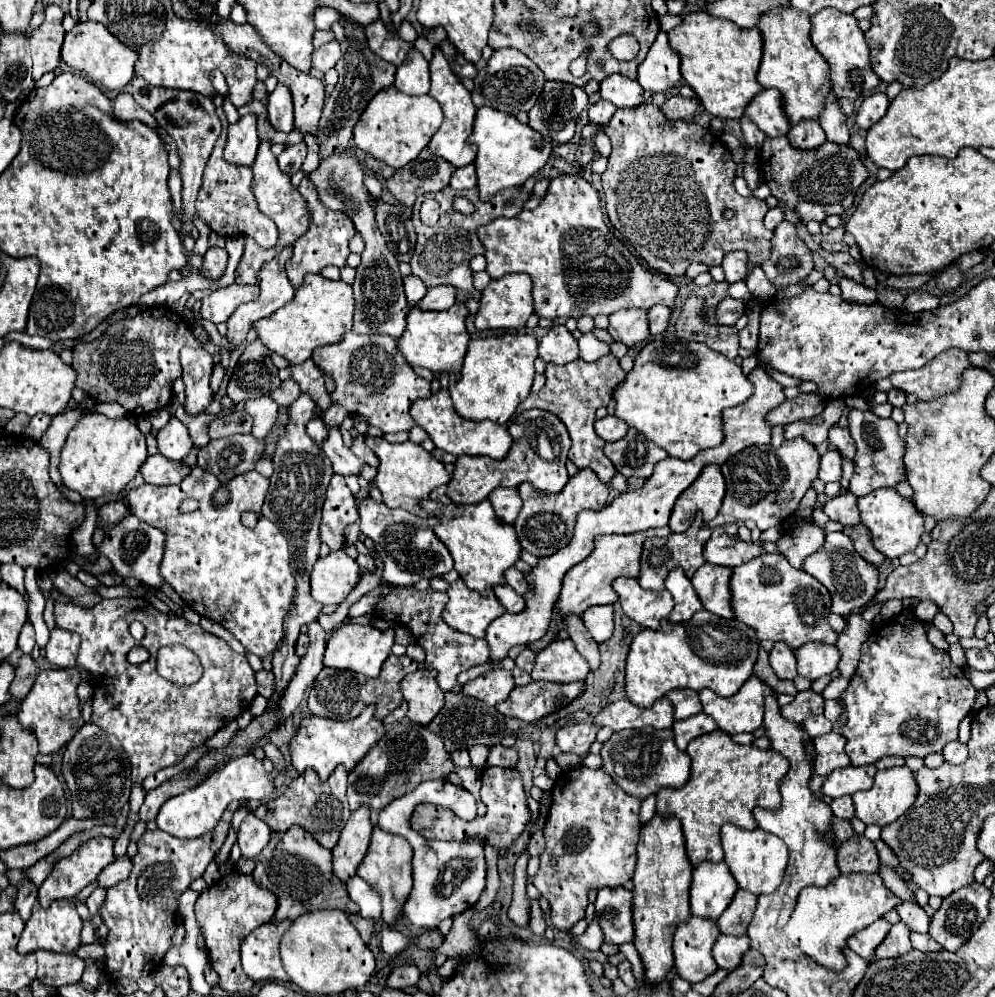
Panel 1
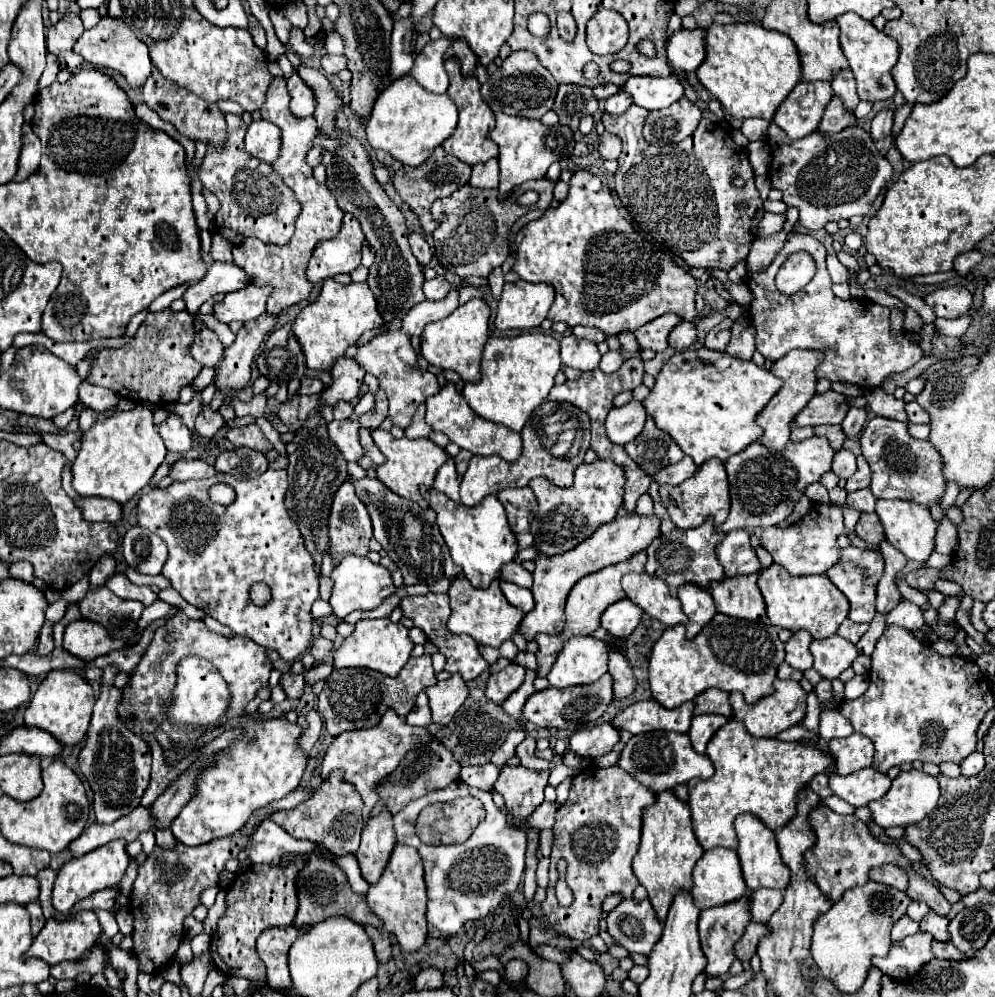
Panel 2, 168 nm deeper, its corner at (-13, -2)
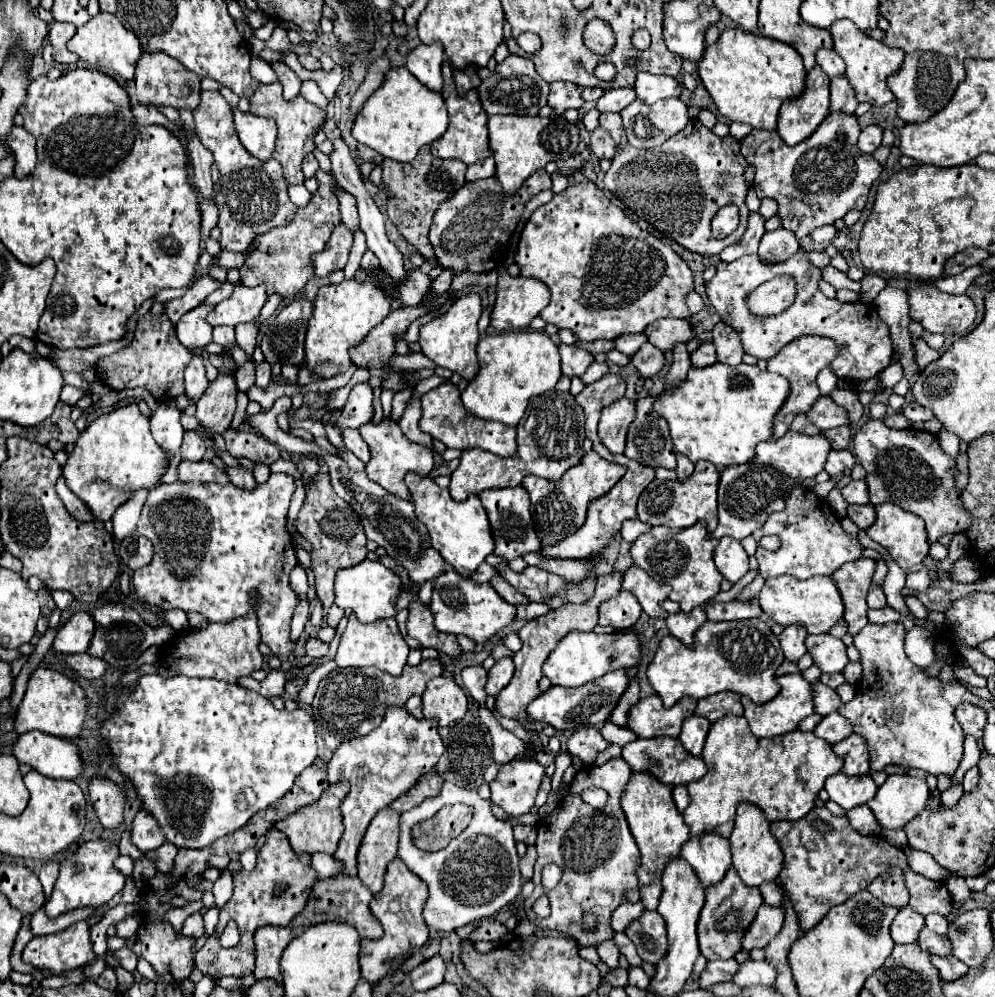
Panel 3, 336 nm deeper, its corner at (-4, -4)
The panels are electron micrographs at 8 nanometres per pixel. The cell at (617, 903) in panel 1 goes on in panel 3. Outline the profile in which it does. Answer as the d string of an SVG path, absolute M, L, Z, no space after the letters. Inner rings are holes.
M645 912L639 920L635 920L625 934L637 946L641 960L657 964L667 954L667 926L659 912Z

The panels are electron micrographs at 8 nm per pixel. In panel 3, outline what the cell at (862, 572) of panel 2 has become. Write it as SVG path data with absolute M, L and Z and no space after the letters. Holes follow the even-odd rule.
M859 558L855 562L843 564L839 572L833 574L835 584L841 588L845 602L845 620L849 628L863 628L867 620L867 590L871 586L871 576L875 572L875 560Z

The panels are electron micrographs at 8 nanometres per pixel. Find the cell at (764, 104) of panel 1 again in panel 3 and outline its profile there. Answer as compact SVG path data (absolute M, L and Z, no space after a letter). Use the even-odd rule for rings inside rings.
M815 66L807 74L805 92L799 98L787 100L787 104L781 106L777 122L779 136L789 146L807 140L829 116L829 106L829 78L823 78L823 70Z

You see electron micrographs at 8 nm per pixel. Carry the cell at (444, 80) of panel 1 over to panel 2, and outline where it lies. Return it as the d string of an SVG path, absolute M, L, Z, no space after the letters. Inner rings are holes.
M456 58L446 60L446 72L450 76L450 88L448 88L448 96L454 100L454 104L458 106L458 126L454 130L454 134L442 144L442 148L446 150L446 154L456 156L458 160L474 166L474 164L484 164L490 158L494 158L498 154L498 146L488 138L492 126L494 126L494 114L488 108L488 104L482 100L480 96L480 82L474 76L464 76L460 72L460 62Z

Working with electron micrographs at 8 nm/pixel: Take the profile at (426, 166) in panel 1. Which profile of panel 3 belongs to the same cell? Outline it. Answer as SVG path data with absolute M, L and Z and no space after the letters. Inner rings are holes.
M423 146L413 162L403 164L403 162L385 158L381 162L381 168L383 168L383 182L389 188L389 192L393 194L393 198L389 198L389 202L387 202L389 220L397 226L397 230L403 234L403 238L421 252L421 256L427 262L435 264L435 258L433 258L435 252L427 238L429 226L431 226L433 214L439 208L439 204L443 200L449 200L465 184L467 164L463 164L459 160L433 158L429 152L429 146Z

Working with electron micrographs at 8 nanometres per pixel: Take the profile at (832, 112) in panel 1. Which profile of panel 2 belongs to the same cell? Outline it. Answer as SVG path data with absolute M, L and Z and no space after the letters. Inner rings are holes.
M844 70L844 74L838 74L836 80L832 80L832 92L834 92L834 96L838 96L842 100L844 108L854 114L860 98L856 94L856 82L854 82L850 70Z

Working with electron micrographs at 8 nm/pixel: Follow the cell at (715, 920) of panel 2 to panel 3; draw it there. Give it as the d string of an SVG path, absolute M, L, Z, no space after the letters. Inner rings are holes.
M729 868L721 882L707 886L707 900L699 916L697 934L699 934L699 948L707 960L729 960L741 950L741 938L749 930L755 914L763 902L759 888L745 886L735 868Z

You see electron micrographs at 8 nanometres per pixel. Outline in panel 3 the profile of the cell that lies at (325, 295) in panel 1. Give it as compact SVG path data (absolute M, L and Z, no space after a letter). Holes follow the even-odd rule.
M343 280L341 284L323 286L317 294L313 318L309 322L307 340L305 340L305 362L313 374L321 378L337 376L353 366L349 350L357 346L373 326L381 324L391 312L391 298L377 288L375 284Z

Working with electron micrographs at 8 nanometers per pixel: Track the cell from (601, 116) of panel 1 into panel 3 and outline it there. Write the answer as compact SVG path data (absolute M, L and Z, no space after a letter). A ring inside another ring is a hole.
M617 88L617 90L607 90L599 100L597 100L597 110L599 112L621 112L625 106L629 106L637 98L635 88Z

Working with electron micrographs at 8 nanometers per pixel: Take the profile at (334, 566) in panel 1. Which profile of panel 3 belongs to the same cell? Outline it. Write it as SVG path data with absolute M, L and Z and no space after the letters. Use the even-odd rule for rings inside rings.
M363 560L353 568L339 570L335 578L335 604L343 610L353 610L361 622L377 622L385 618L395 618L397 596L403 590L401 578L385 568L381 562Z

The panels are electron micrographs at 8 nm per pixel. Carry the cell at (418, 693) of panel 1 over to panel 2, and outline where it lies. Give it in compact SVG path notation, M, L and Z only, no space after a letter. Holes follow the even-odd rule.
M446 670L436 674L436 684L426 688L426 696L430 700L432 710L432 722L436 724L448 724L456 710L464 704L468 698L468 688L460 674L448 674Z

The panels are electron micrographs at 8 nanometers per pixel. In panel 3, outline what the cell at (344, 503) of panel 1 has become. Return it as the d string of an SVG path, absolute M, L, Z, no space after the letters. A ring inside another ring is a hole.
M319 472L317 476L311 478L305 490L307 490L305 504L299 510L295 524L297 524L297 532L313 546L309 556L311 556L311 568L315 572L315 590L323 608L327 610L333 606L333 600L335 600L335 592L333 592L335 574L341 568L351 568L365 560L367 538L363 532L363 524L359 524L357 512L335 494L329 474Z

